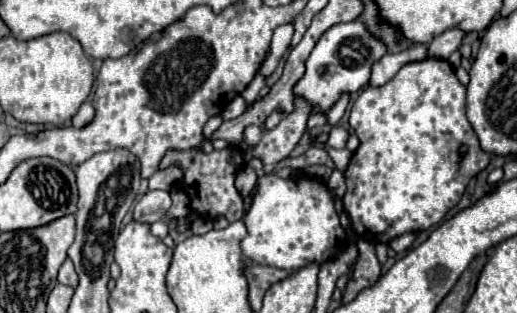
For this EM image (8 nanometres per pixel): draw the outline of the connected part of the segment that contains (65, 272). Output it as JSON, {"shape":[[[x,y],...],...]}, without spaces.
{"shape":[[[67,259],[67,261],[61,265],[59,275],[57,275],[57,281],[63,283],[63,285],[69,285],[69,287],[73,287],[73,289],[77,287],[79,277],[77,277],[77,273],[75,273],[75,269],[73,269],[73,261],[71,261],[71,259]]]}

